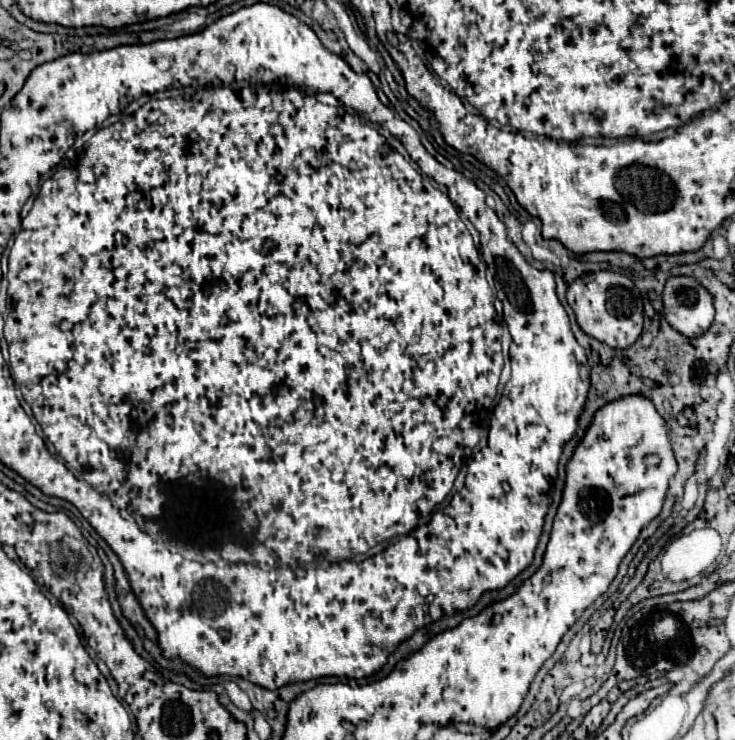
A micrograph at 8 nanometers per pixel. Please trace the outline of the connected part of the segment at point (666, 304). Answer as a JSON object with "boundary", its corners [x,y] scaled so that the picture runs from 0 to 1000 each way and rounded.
{"boundary":[[[916,373],[902,392],[902,427],[927,451],[943,457],[970,435],[970,405],[940,373]]]}

